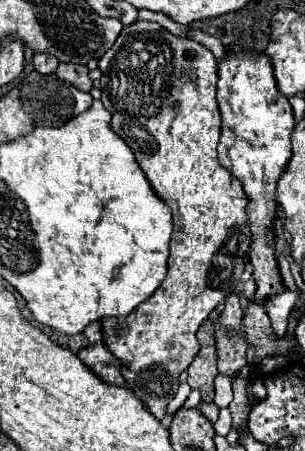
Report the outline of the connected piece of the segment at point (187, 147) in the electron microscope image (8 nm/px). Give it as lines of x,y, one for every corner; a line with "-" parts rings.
138,20
126,26
118,36
118,44
110,48
98,62
102,70
100,90
102,104
112,114
112,130
132,148
152,190
172,208
172,232
169,243
168,269
160,288
125,317
104,316
102,338
108,350
120,360
120,372
144,402
148,412
158,420
166,418
166,406
178,390
178,376
190,366
200,350
196,332
218,302
232,292
242,274
250,244
250,228
246,218
246,196
240,182
220,166
216,146
220,138
220,112
216,104
218,62
214,54
186,38
172,36
160,24

